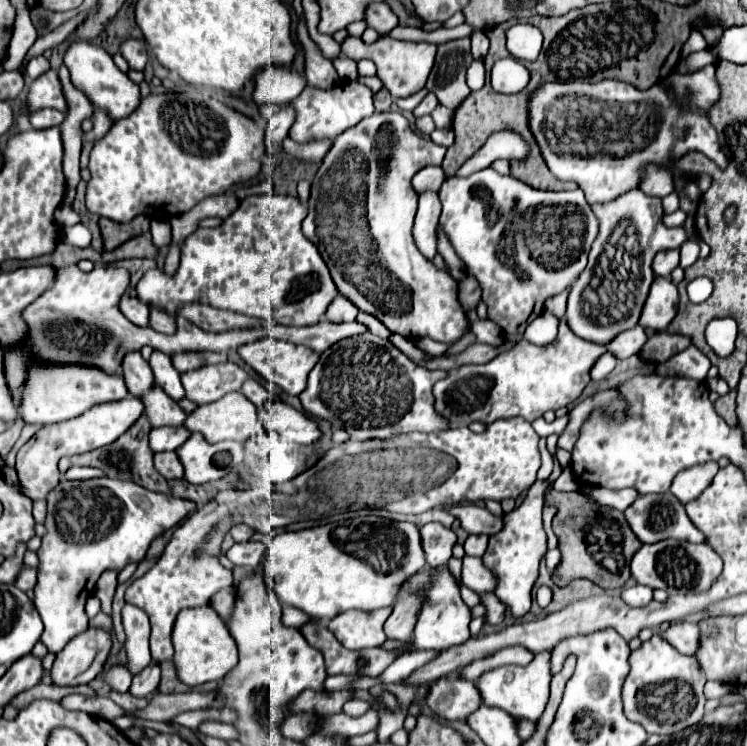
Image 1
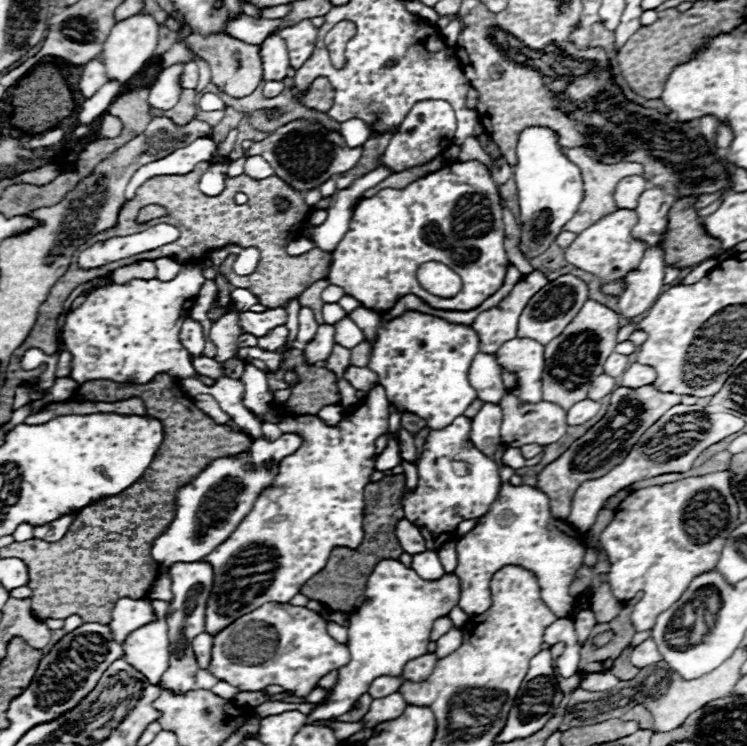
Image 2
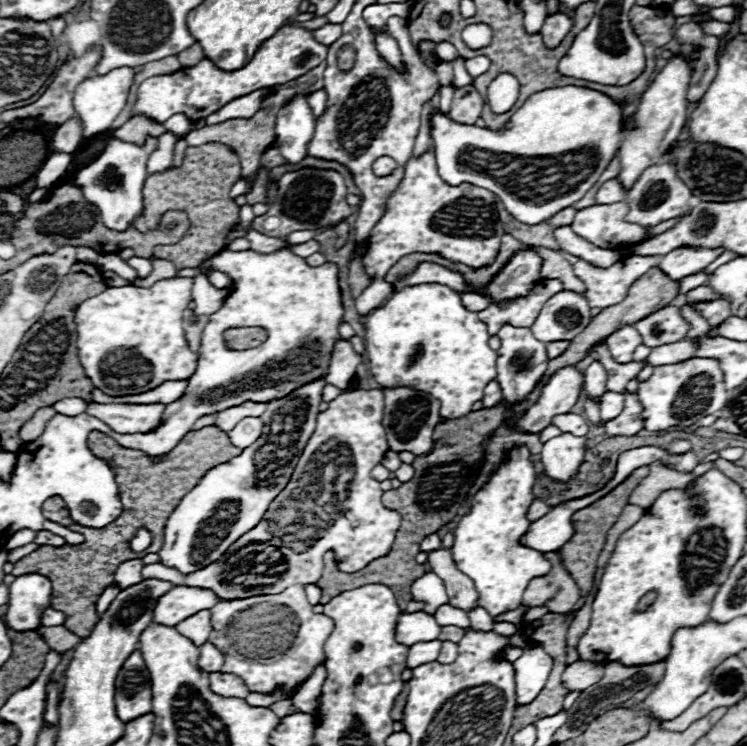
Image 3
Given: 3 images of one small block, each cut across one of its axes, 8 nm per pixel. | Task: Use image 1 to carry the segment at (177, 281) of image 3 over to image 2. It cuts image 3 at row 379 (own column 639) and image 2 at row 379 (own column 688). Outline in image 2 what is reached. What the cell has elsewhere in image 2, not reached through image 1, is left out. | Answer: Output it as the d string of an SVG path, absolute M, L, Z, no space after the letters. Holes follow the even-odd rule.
M186 264L182 266L182 276L176 276L170 282L160 282L160 280L140 280L134 278L126 284L110 284L96 288L88 294L88 298L66 318L64 324L64 342L66 348L72 354L72 370L70 378L76 380L78 384L90 382L90 380L112 380L112 382L136 382L136 384L146 384L150 382L156 374L166 372L174 378L200 378L202 382L208 378L202 378L194 372L190 364L190 354L186 348L180 344L178 334L184 316L192 308L200 286L204 284L204 276L196 264Z

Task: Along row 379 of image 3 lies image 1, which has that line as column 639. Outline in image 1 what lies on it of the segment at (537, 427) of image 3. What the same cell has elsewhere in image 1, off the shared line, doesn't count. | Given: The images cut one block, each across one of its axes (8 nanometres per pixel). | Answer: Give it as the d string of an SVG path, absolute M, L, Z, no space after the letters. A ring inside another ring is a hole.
M664 540L656 544L644 544L632 558L630 564L632 578L638 584L650 586L654 590L664 590L674 594L674 590L682 590L686 594L702 594L710 590L722 572L722 560L708 544L690 544L678 540Z

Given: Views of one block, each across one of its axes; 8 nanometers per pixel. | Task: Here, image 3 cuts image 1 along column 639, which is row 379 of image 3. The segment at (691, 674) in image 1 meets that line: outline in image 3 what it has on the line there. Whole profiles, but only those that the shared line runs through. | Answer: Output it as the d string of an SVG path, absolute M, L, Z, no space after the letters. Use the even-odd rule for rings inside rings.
M690 358L680 364L656 366L654 374L638 386L638 400L642 402L642 422L650 432L668 430L672 426L692 426L696 420L722 410L728 402L728 390L724 386L724 372L716 360Z

